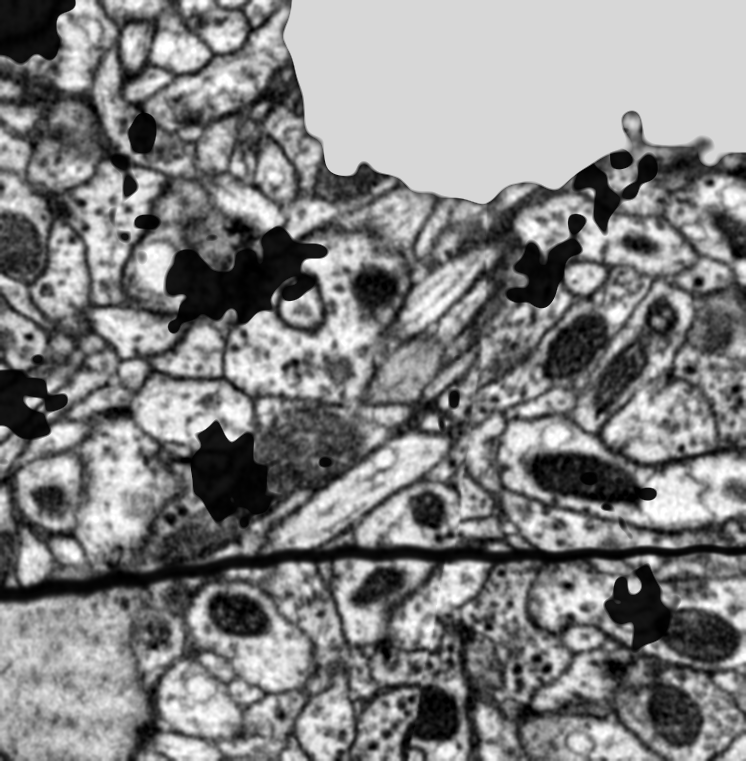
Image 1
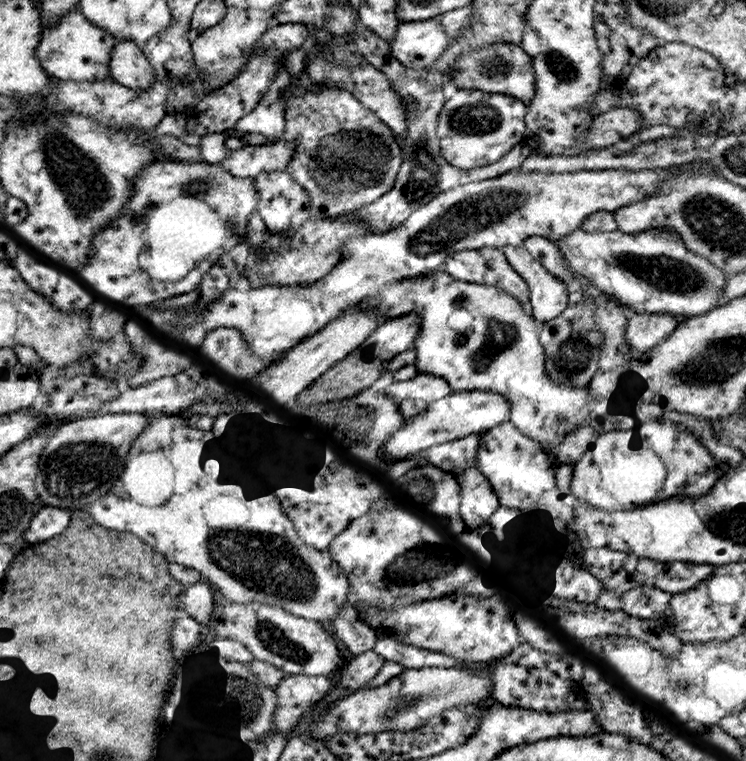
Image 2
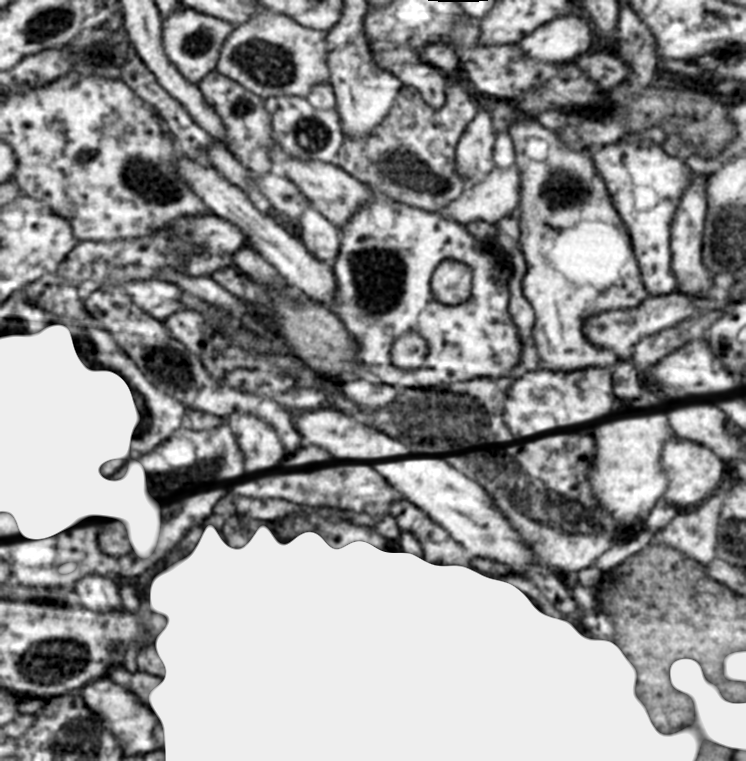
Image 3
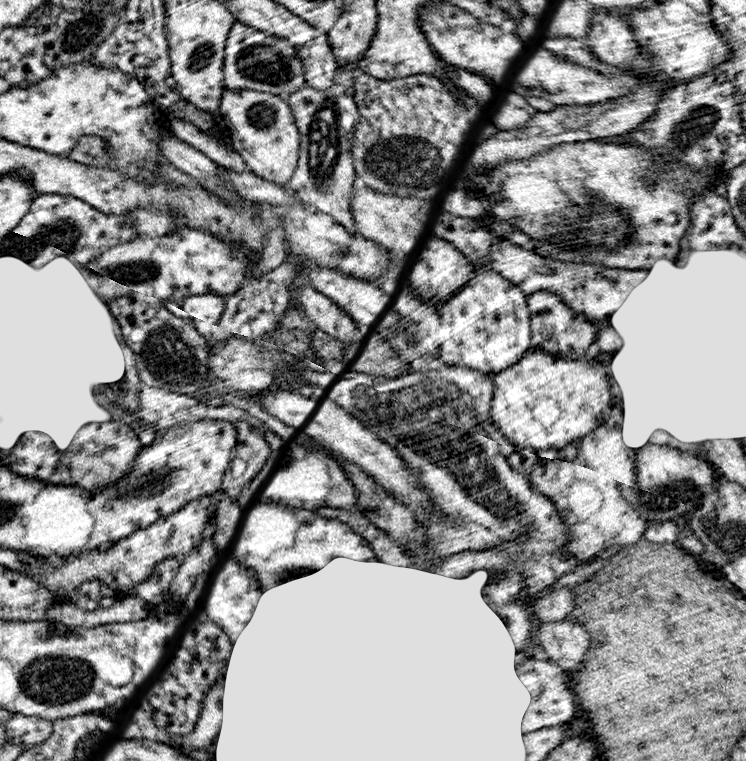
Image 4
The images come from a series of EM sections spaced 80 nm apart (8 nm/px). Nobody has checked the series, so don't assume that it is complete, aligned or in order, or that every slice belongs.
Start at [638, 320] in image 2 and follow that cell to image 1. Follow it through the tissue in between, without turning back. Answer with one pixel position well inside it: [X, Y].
[646, 347]

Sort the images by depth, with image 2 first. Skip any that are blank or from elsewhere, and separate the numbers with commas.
2, 4, 1, 3

